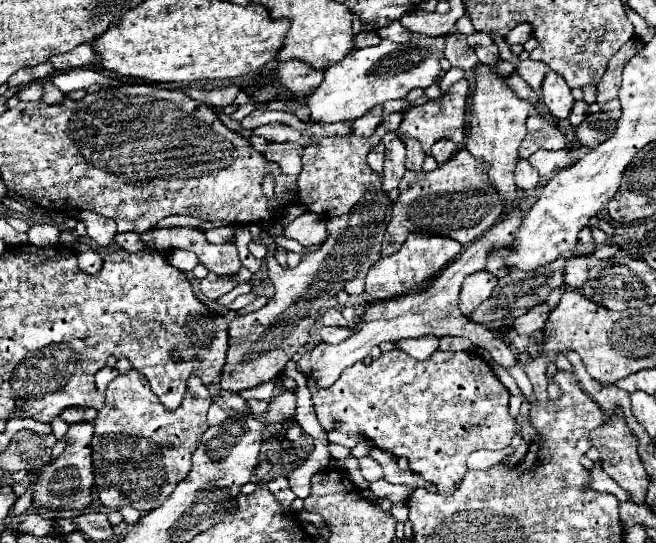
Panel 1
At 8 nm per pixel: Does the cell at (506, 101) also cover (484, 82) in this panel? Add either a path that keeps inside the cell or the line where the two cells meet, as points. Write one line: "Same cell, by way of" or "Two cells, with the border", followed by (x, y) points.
Same cell, by way of (493, 96)

